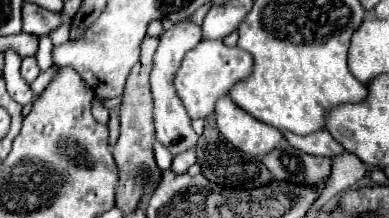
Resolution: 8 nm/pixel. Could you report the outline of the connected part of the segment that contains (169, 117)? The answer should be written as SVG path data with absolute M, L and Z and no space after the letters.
M184 18L176 22L170 30L164 30L160 36L160 46L154 54L154 68L150 74L150 84L152 84L152 96L154 96L154 124L156 124L156 138L162 142L172 156L178 156L190 148L196 146L198 134L190 126L190 118L182 106L182 100L176 96L176 90L172 88L172 76L176 68L180 66L180 60L184 58L184 52L194 48L202 40L200 26L196 26L190 18Z

